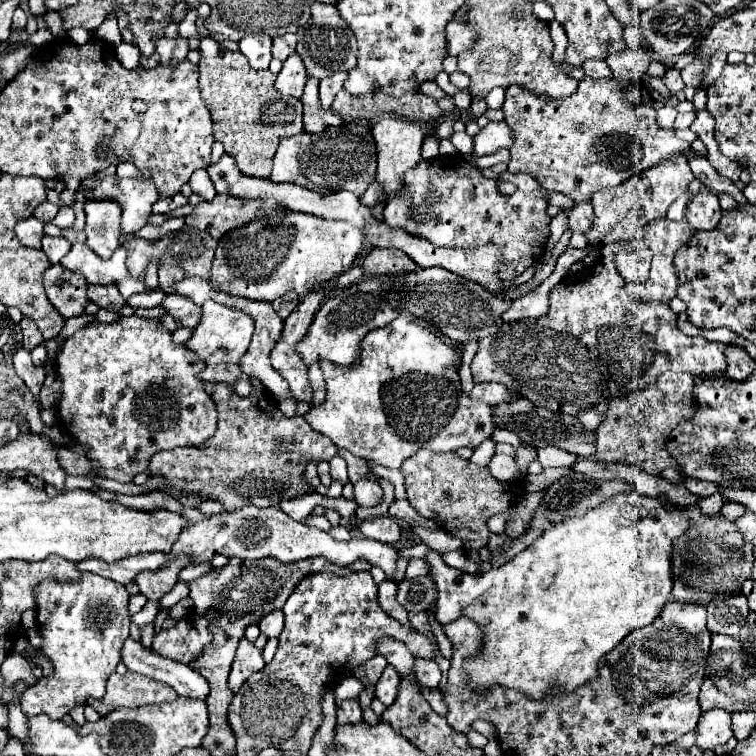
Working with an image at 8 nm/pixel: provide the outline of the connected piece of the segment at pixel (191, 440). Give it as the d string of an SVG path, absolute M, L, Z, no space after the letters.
M126 317L114 323L90 323L84 329L76 331L70 339L64 341L64 347L58 351L56 355L56 373L62 381L62 397L58 401L58 415L62 421L58 421L62 433L70 435L76 443L82 443L88 447L86 457L90 461L98 463L96 469L96 477L106 477L106 479L116 479L120 483L130 483L134 479L134 475L144 473L148 467L148 461L154 453L162 451L162 449L174 449L174 447L190 447L190 445L198 445L206 439L210 439L210 435L214 435L216 431L216 405L212 401L212 397L204 391L204 381L198 379L200 369L206 369L204 361L198 359L196 353L192 353L190 349L186 349L184 345L176 345L170 337L170 331L166 327L162 327L156 319L142 319L142 317Z

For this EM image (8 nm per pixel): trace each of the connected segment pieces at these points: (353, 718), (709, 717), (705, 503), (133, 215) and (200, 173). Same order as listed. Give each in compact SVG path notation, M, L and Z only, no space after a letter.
M344 701L338 705L338 729L344 725L358 725L362 723L362 709L358 701Z
M722 709L704 711L696 731L698 731L696 747L702 751L708 751L708 749L714 749L716 745L728 743L728 739L732 737L730 713L722 711Z
M716 493L716 495L712 495L712 497L700 499L698 509L700 509L704 515L714 517L714 515L718 515L718 511L720 511L720 507L722 507L722 505L724 505L724 497L722 497L720 493Z
M90 175L82 179L82 185L86 187L84 201L112 197L122 205L121 229L124 234L140 231L152 213L152 205L160 199L152 179L118 179L116 175L98 179L96 175Z
M198 169L198 171L190 177L190 187L192 187L192 191L194 191L196 195L200 195L204 201L208 201L208 199L212 199L212 197L216 195L216 189L214 189L214 185L212 185L212 181L210 181L210 177L208 177L208 173L206 173L204 169Z

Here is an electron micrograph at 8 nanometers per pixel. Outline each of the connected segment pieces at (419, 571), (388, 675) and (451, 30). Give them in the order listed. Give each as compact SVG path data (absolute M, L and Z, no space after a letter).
M410 559L408 569L406 569L406 577L414 579L420 575L430 575L430 563L426 559Z
M388 665L382 673L382 677L376 683L376 697L388 707L396 701L398 697L398 685L400 685L400 675L392 665Z
M462 9L456 13L456 17L446 25L447 49L450 55L460 55L464 49L468 49L472 45L472 41L476 39L476 33L472 29L468 29L462 21L460 21Z

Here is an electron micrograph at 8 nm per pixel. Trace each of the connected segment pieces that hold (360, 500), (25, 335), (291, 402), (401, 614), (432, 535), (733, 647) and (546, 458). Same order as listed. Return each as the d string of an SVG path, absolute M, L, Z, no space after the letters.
M360 479L354 483L354 499L358 505L374 507L382 501L382 487L376 481Z
M22 319L20 321L20 329L22 329L22 345L28 349L28 351L32 351L36 345L40 345L44 339L42 339L42 333L38 331L38 327L34 325L34 321L30 321L30 319Z
M290 395L288 399L276 399L278 401L278 407L280 407L280 411L286 415L286 417L296 417L298 413L296 413L296 407L298 407L298 401Z
M386 579L384 583L378 585L378 603L380 603L380 607L382 607L390 617L394 617L394 619L400 621L402 625L410 627L406 609L402 609L402 605L398 605L398 601L396 601L396 583L394 583L394 581L388 581L388 579Z
M416 525L413 531L432 551L438 551L438 553L442 553L442 551L456 551L456 549L464 547L462 539L454 537L452 533L448 533L446 529L440 527L430 531L426 527Z
M712 635L712 649L710 653L728 653L728 651L740 651L740 643L726 635Z
M552 445L536 449L536 459L542 463L542 467L572 467L578 457L564 449L556 449Z

